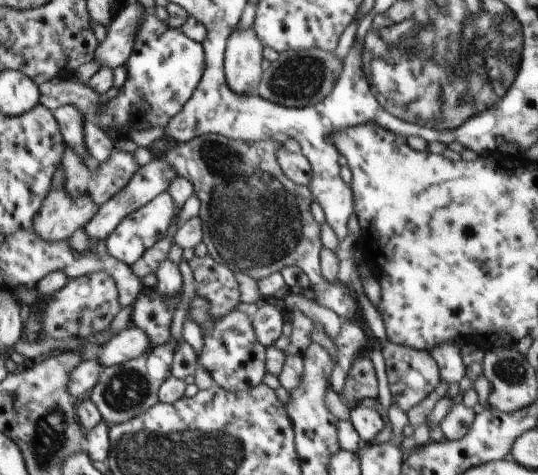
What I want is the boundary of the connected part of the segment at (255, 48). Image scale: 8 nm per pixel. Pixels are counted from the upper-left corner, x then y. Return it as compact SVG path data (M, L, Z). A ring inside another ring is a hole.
M253 27L235 29L226 43L224 79L232 93L250 95L256 92L262 79L262 43Z

